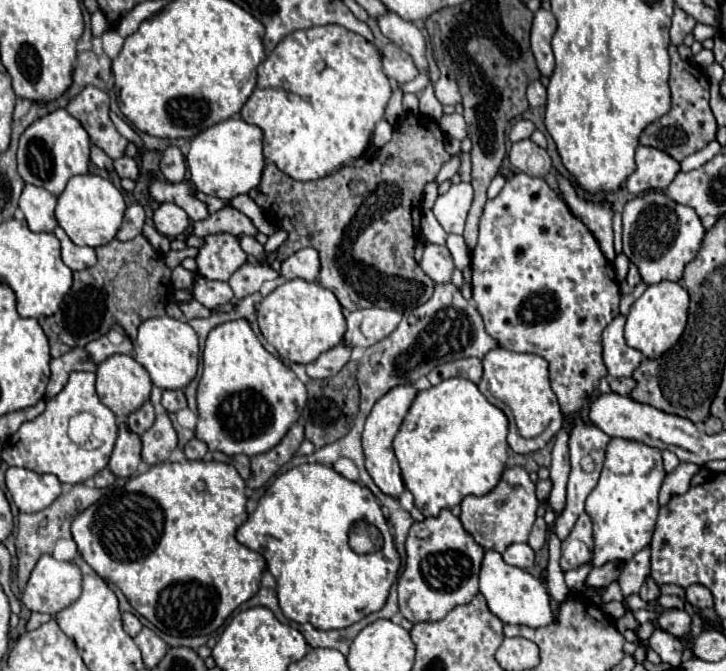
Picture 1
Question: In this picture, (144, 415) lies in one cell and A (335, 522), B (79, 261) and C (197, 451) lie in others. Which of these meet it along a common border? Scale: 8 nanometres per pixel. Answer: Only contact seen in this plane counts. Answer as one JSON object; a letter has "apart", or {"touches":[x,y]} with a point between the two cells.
{"A":"apart","B":"apart","C":"apart"}

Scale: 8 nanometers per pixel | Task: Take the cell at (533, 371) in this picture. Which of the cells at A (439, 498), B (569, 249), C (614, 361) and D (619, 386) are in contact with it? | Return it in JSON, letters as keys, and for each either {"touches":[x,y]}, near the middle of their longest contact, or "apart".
{"A":{"touches":[500,410]},"B":{"touches":[548,379]},"C":"apart","D":"apart"}

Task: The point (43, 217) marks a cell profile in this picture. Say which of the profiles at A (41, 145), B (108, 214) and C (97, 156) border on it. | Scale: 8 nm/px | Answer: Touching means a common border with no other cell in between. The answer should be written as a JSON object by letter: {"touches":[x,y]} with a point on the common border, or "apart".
{"A":{"touches":[42,188]},"B":{"touches":[54,212]},"C":"apart"}

